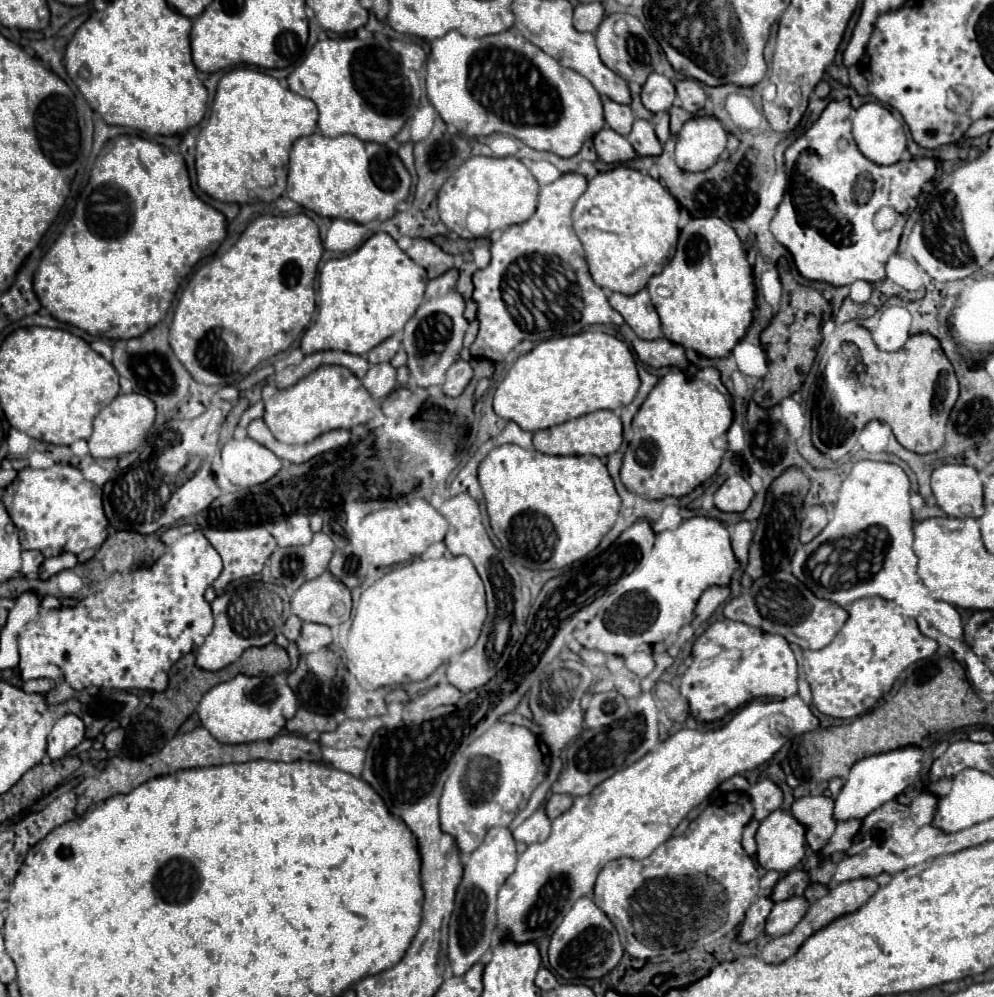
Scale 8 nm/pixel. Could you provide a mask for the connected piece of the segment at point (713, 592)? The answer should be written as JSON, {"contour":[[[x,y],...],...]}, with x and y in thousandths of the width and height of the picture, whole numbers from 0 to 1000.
{"contour":[[[734,587],[732,589],[712,589],[712,593],[708,593],[708,597],[704,597],[700,611],[698,611],[698,625],[706,627],[710,625],[716,615],[732,601],[734,597]]]}

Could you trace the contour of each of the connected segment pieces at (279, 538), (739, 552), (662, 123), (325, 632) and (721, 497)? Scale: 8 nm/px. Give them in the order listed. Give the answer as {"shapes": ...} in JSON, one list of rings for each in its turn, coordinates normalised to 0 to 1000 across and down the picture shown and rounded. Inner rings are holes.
{"shapes":[[[[294,517],[274,529],[274,537],[282,549],[310,547],[314,543],[314,533],[308,517]]],[[[744,523],[738,529],[734,529],[734,537],[736,537],[736,553],[740,557],[740,563],[744,565],[742,573],[748,573],[753,565],[753,545],[757,541],[757,529],[753,523]]],[[[666,113],[666,117],[660,121],[658,127],[660,127],[662,139],[664,139],[666,143],[670,143],[672,137],[674,137],[674,115],[672,115],[672,113]]],[[[306,625],[304,627],[304,635],[298,643],[300,651],[308,657],[308,655],[316,655],[324,649],[330,649],[334,645],[334,633],[328,627],[320,627],[320,625]]],[[[740,474],[718,494],[718,507],[728,515],[748,515],[755,509],[757,498],[757,488],[744,474]]]]}

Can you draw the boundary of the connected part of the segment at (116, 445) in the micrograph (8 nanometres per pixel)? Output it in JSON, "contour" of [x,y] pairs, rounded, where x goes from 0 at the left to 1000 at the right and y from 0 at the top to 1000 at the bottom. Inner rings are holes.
{"contour":[[[121,394],[109,408],[105,408],[97,420],[95,420],[95,434],[89,440],[89,448],[91,448],[91,456],[95,460],[105,460],[105,458],[123,458],[133,454],[147,438],[149,430],[153,428],[157,418],[155,412],[155,404],[139,394]]]}

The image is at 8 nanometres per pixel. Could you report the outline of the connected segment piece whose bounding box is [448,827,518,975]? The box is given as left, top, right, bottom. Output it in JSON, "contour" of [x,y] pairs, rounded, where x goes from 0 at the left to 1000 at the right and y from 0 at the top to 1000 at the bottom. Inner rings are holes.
{"contour":[[[511,829],[491,831],[483,850],[467,862],[467,880],[459,894],[459,910],[453,920],[451,962],[457,978],[467,978],[497,946],[499,928],[499,896],[519,870],[519,844]]]}

